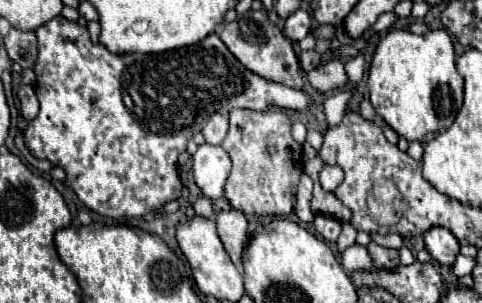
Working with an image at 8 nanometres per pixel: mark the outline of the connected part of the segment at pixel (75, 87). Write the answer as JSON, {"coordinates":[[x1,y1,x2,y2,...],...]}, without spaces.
{"coordinates":[[54,17,44,23,36,29,36,37,40,37,38,63,34,67,36,95,40,81,40,113,24,131,26,145,34,157,48,159,66,171,66,181,88,209,114,219,144,217,154,213,162,203,180,197,178,155,186,151,192,133,198,131,212,113,228,115,234,107,252,111,276,107,306,111,312,105,312,97,306,91,264,81,244,69,216,33,210,33,196,45,156,55,114,55,104,45,94,45,86,27,66,21,64,17]]}

